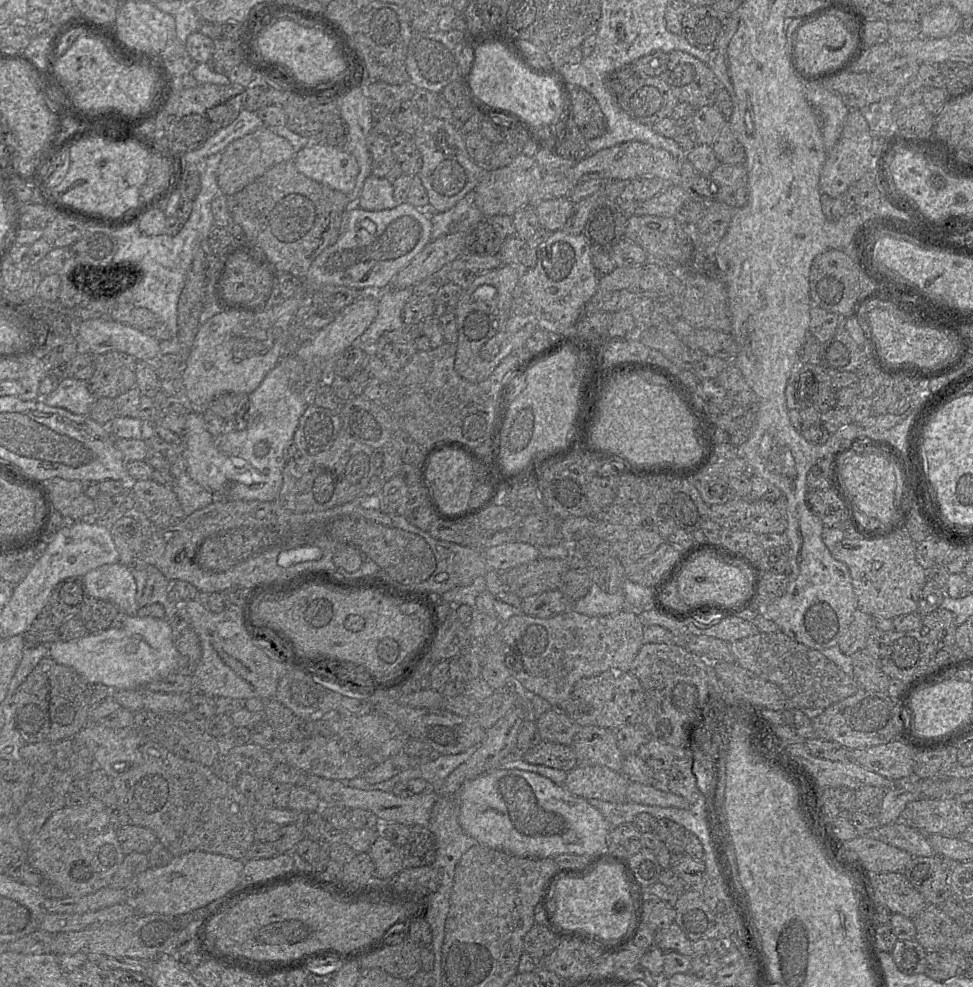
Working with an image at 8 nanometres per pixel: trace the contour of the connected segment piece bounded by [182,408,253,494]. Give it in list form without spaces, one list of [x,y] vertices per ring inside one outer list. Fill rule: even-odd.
[[[190,408],[187,414],[182,447],[191,478],[214,494],[222,494],[230,481],[237,481],[246,485],[253,484],[250,472],[238,472],[246,465],[245,460],[240,457],[225,455],[218,449],[215,437],[206,429],[202,411],[198,409]]]

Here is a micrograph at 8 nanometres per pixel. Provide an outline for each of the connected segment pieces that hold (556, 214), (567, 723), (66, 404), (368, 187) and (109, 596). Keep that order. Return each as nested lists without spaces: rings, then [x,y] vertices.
[[[558,197],[535,205],[539,228],[550,232],[561,230],[572,214],[573,201],[569,197]]]
[[[551,709],[536,719],[543,741],[571,745],[580,728],[564,711]]]
[[[72,376],[62,379],[54,391],[40,398],[49,406],[64,408],[77,415],[89,415],[97,399],[87,381]]]
[[[370,175],[364,181],[356,205],[366,211],[382,211],[396,207],[398,204],[394,199],[392,183]]]
[[[120,562],[102,565],[87,572],[83,582],[89,597],[108,600],[128,615],[135,615],[139,609],[137,585],[130,566]]]

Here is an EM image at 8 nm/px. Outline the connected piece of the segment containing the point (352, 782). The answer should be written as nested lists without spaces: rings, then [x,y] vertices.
[[[470,748],[467,751],[458,754],[433,757],[421,765],[407,769],[389,780],[377,784],[369,784],[363,776],[358,776],[350,779],[348,781],[348,786],[362,790],[381,790],[392,792],[397,783],[407,782],[413,778],[420,778],[427,781],[430,789],[437,790],[450,773],[471,758],[475,749],[476,748]]]

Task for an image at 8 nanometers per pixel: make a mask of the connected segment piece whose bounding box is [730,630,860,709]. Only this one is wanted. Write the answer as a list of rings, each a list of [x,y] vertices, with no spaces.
[[[781,631],[759,632],[730,643],[735,662],[755,675],[776,684],[796,709],[825,709],[854,695],[860,688],[819,650],[796,642]]]

